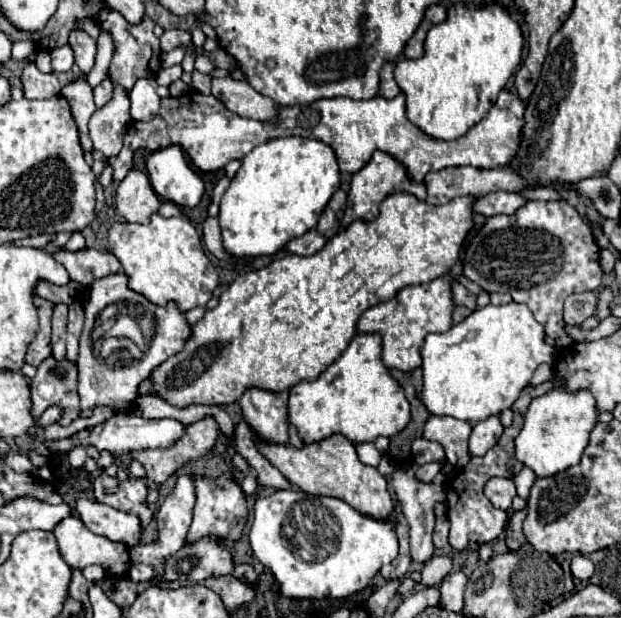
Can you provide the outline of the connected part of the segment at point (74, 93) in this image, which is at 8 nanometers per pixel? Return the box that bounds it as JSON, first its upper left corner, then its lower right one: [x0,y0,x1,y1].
[62,80,96,152]

